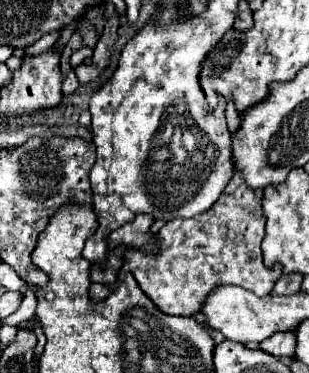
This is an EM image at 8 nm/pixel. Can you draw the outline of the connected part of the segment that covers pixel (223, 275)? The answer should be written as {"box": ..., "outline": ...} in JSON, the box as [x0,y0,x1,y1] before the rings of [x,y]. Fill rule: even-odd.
{"box":[89,176,281,316],"outline":[[[235,176],[235,178],[237,178],[237,186],[235,186],[233,190],[231,190],[231,188],[227,188],[227,190],[225,190],[225,192],[221,194],[221,198],[219,198],[219,200],[217,200],[217,202],[215,202],[215,204],[213,204],[213,206],[211,206],[211,208],[209,208],[207,212],[203,212],[203,214],[199,214],[199,216],[193,216],[193,218],[173,218],[173,220],[169,220],[169,222],[167,222],[167,224],[165,224],[165,226],[163,226],[163,228],[159,230],[159,234],[157,234],[157,240],[159,240],[159,244],[161,244],[161,250],[159,250],[159,254],[155,254],[155,256],[153,256],[153,254],[141,254],[139,250],[127,250],[127,254],[125,254],[125,264],[123,264],[123,270],[121,270],[118,275],[117,284],[115,284],[114,286],[105,286],[99,283],[92,283],[89,288],[91,299],[95,300],[95,302],[104,300],[116,288],[116,285],[119,285],[122,282],[125,276],[125,272],[131,272],[131,274],[133,274],[133,278],[137,280],[137,284],[141,286],[141,290],[143,290],[143,292],[145,292],[145,294],[147,294],[147,296],[149,296],[149,298],[153,300],[153,304],[155,304],[155,306],[157,306],[157,308],[159,308],[161,312],[165,312],[165,314],[173,314],[173,316],[193,316],[193,314],[201,312],[201,308],[203,308],[203,304],[205,304],[205,300],[207,300],[207,296],[209,296],[209,294],[211,294],[211,292],[215,290],[215,288],[219,288],[219,286],[241,286],[241,288],[245,288],[245,290],[249,290],[249,292],[253,292],[253,294],[257,294],[257,296],[267,296],[267,294],[269,294],[269,292],[273,290],[273,284],[277,282],[277,278],[281,276],[281,266],[265,268],[265,266],[263,266],[263,258],[261,258],[261,240],[263,240],[263,234],[265,234],[265,216],[263,216],[263,208],[261,208],[261,198],[263,198],[263,190],[261,190],[261,188],[259,188],[259,190],[253,190],[253,188],[249,188],[249,186],[247,186],[247,182],[245,182],[245,180],[241,178],[241,176]]]}

